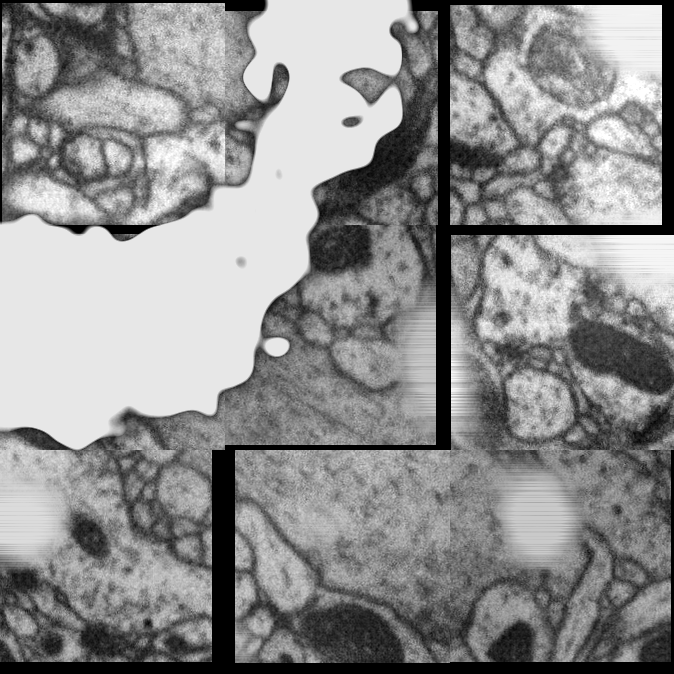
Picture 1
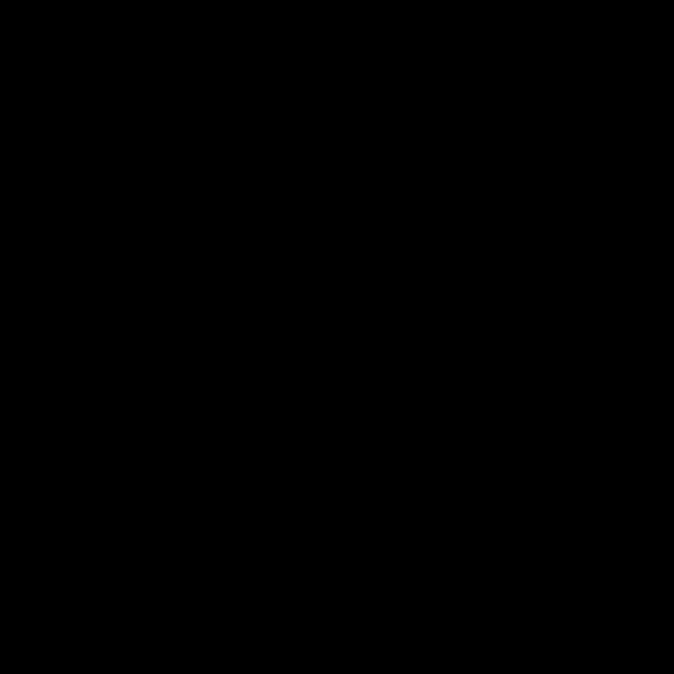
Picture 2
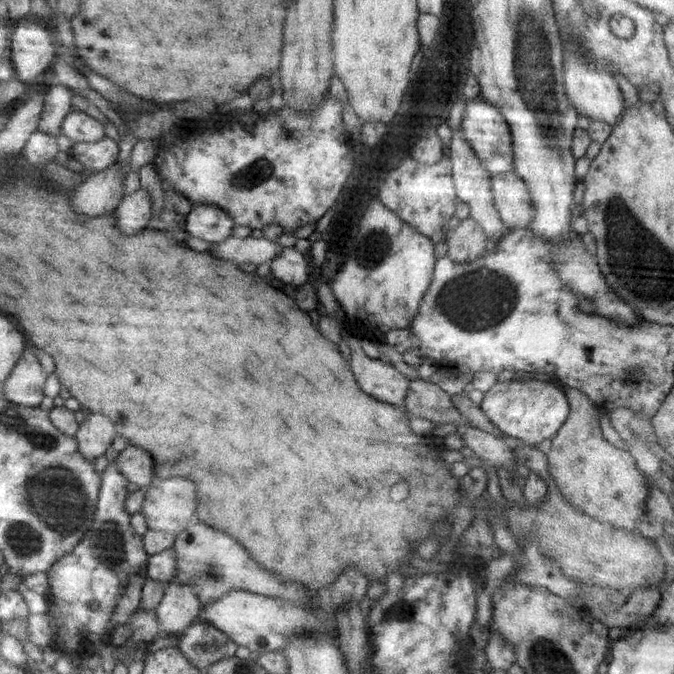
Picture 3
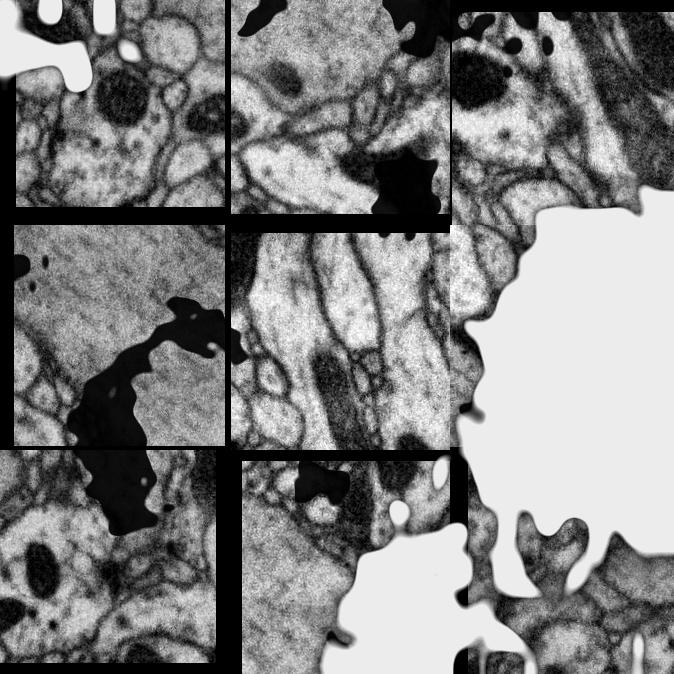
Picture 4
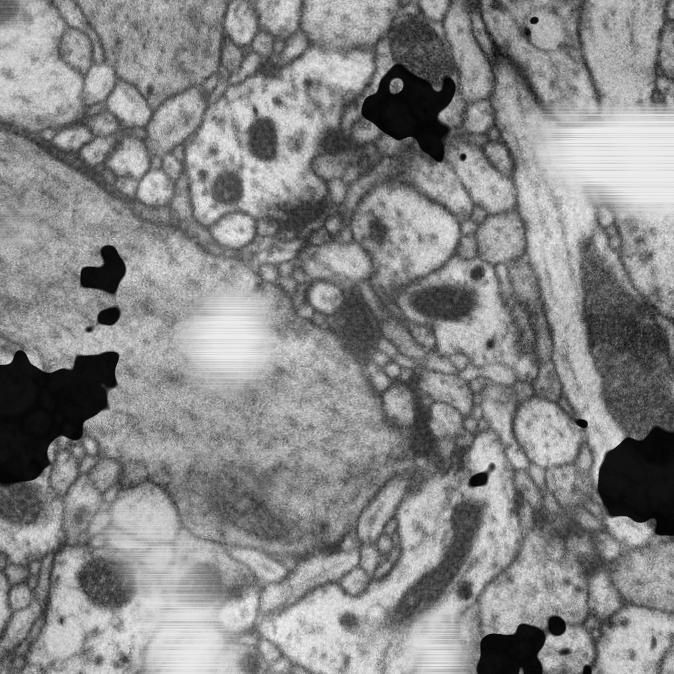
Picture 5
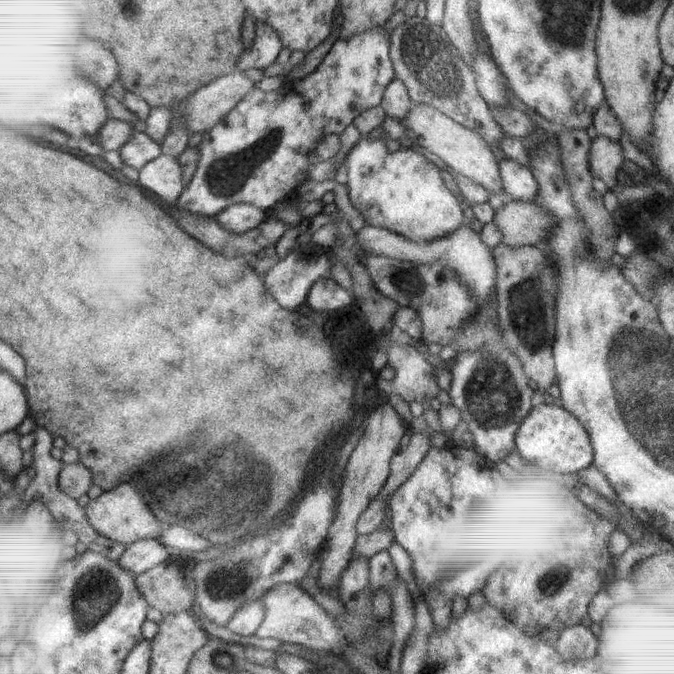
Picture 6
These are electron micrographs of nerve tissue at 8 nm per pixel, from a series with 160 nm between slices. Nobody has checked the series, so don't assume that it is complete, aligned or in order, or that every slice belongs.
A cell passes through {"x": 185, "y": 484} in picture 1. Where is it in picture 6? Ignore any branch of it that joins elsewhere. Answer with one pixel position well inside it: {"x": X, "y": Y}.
{"x": 121, "y": 513}

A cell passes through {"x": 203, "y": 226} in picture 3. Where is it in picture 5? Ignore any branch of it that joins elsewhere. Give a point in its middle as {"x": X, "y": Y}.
{"x": 234, "y": 231}

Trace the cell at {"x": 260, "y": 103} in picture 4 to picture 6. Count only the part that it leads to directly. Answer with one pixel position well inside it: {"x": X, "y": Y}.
{"x": 169, "y": 586}

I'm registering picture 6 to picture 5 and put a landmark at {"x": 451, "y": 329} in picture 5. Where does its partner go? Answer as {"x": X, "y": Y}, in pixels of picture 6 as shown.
{"x": 441, "y": 314}

